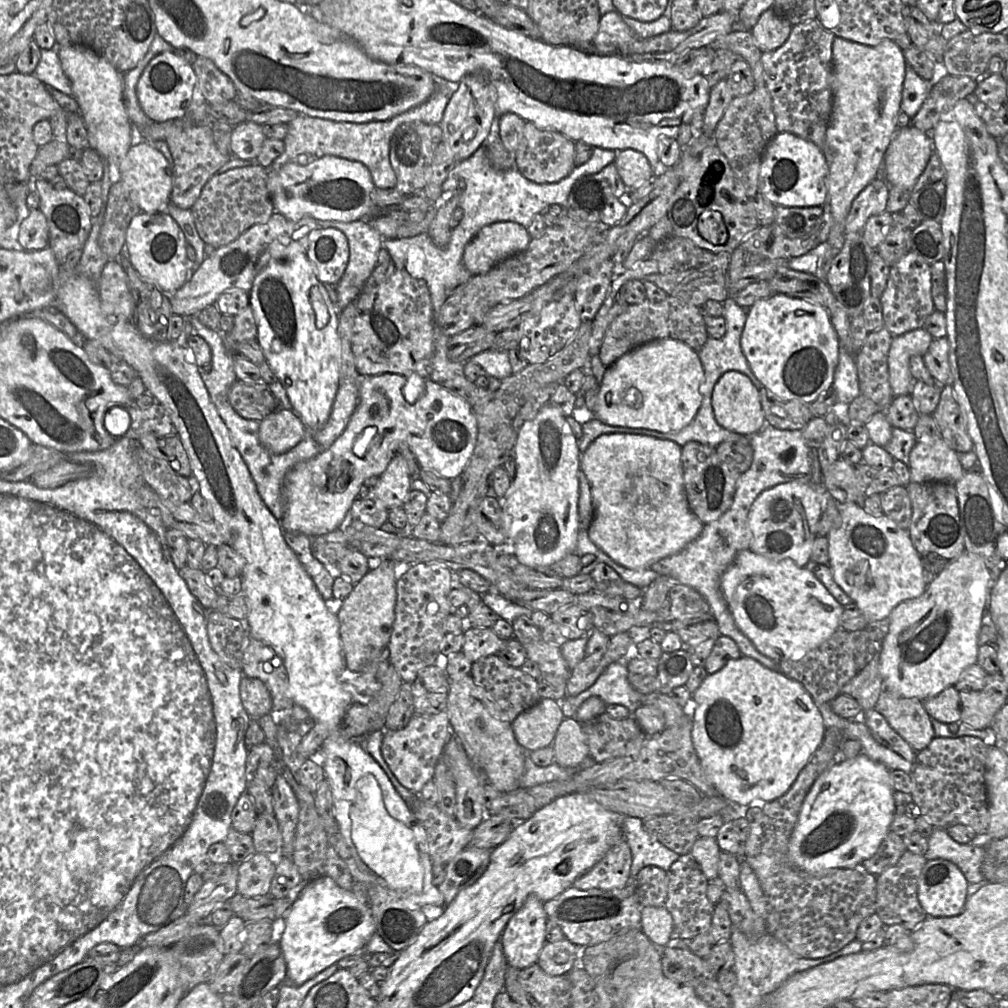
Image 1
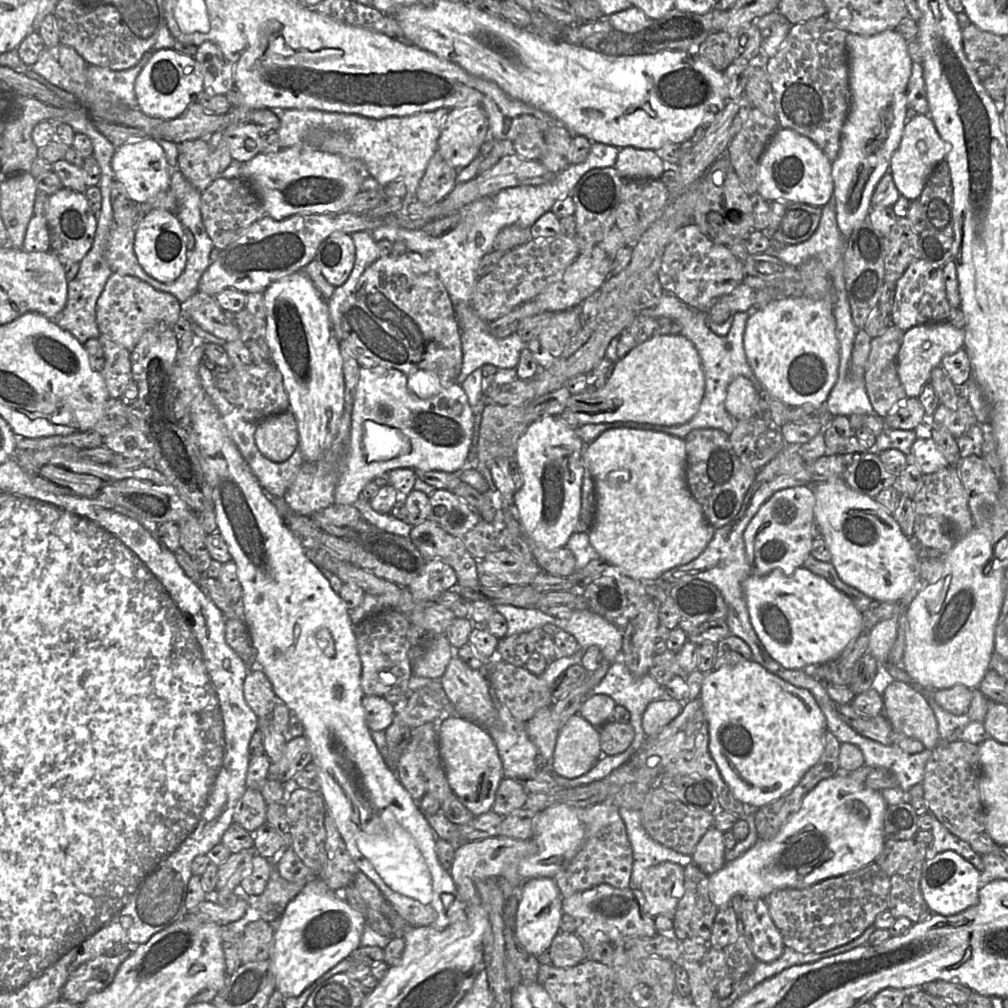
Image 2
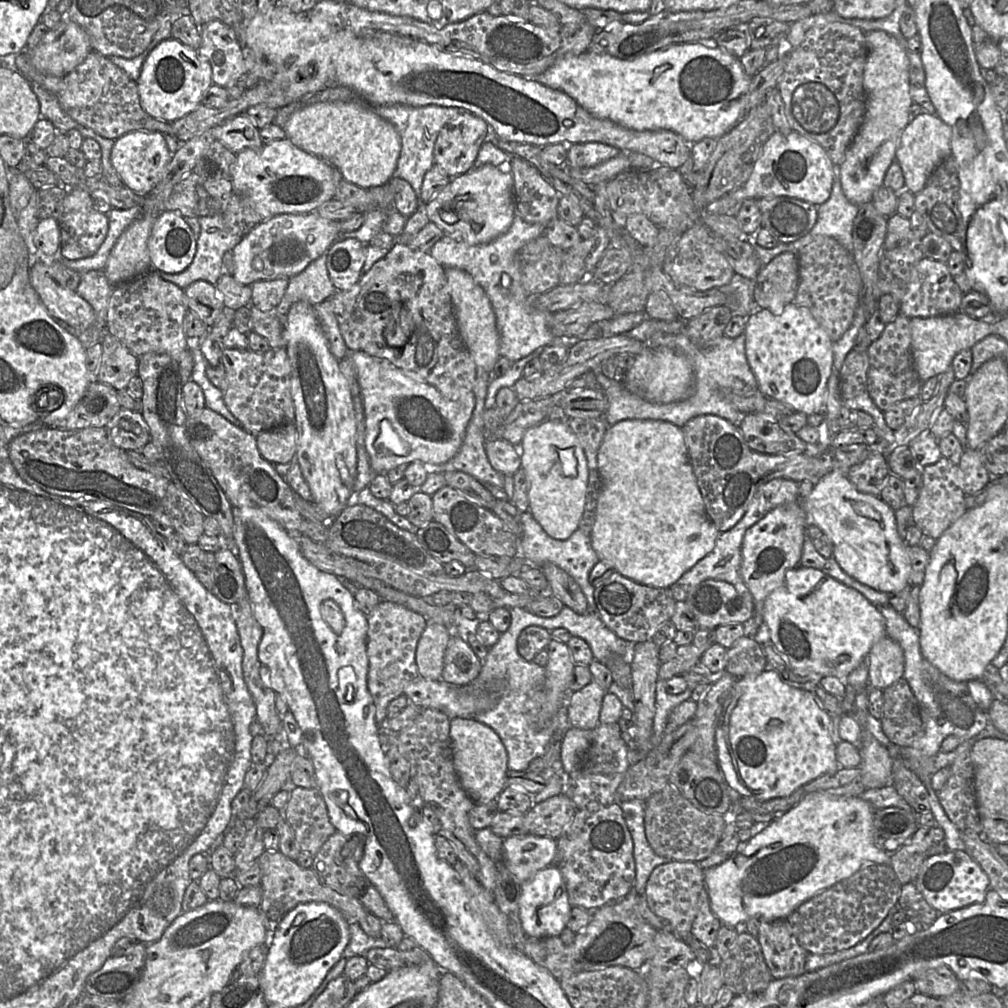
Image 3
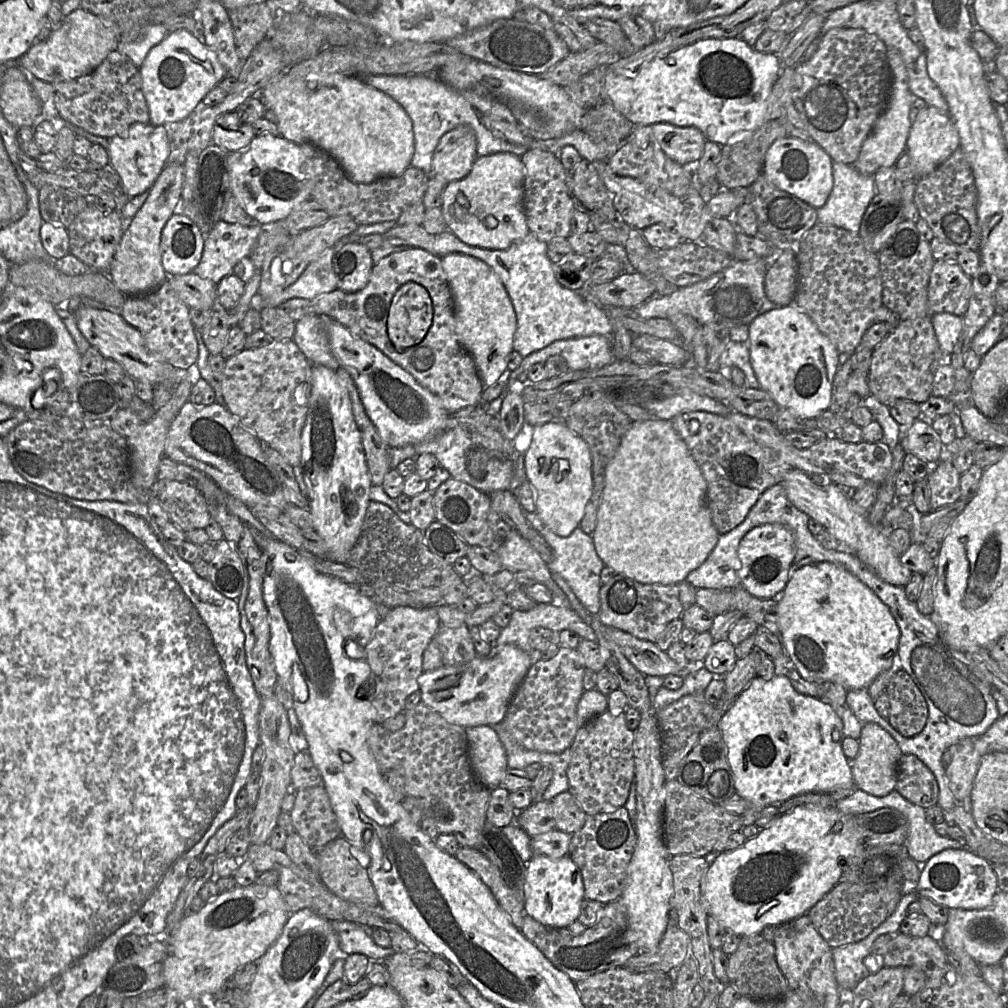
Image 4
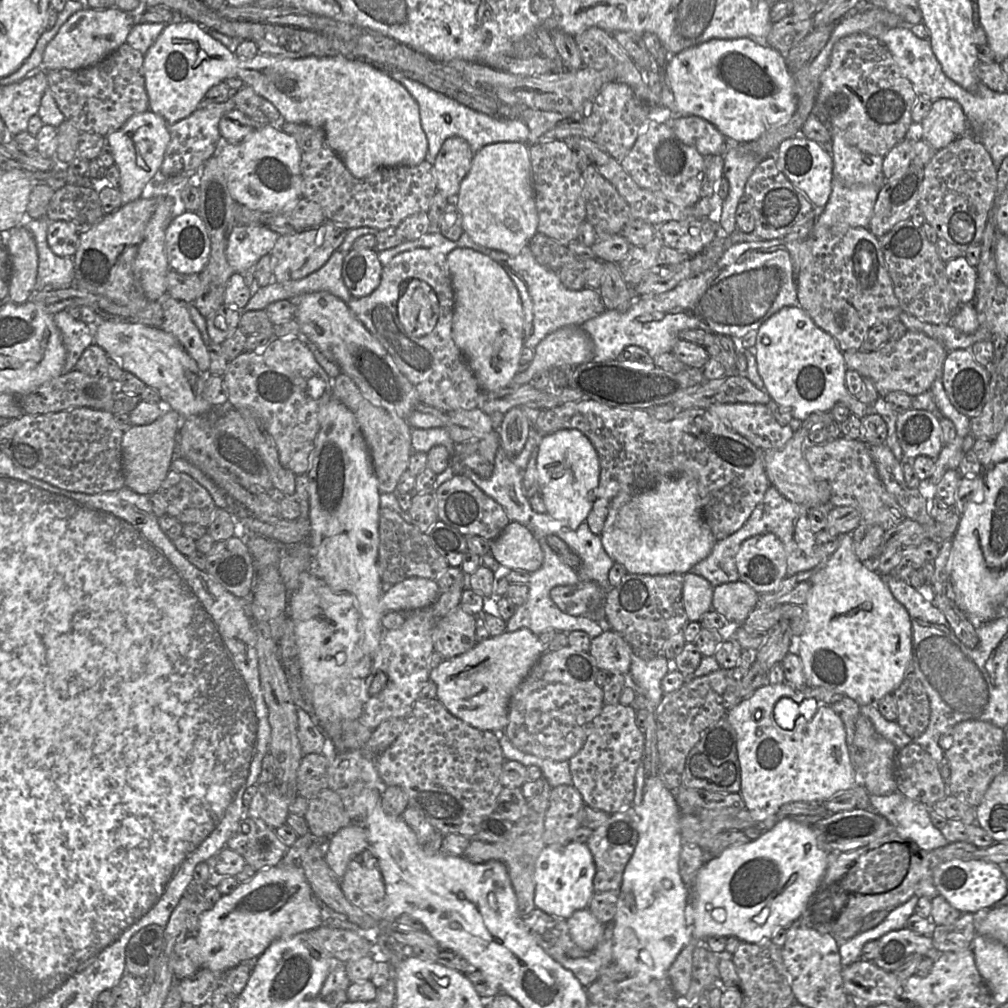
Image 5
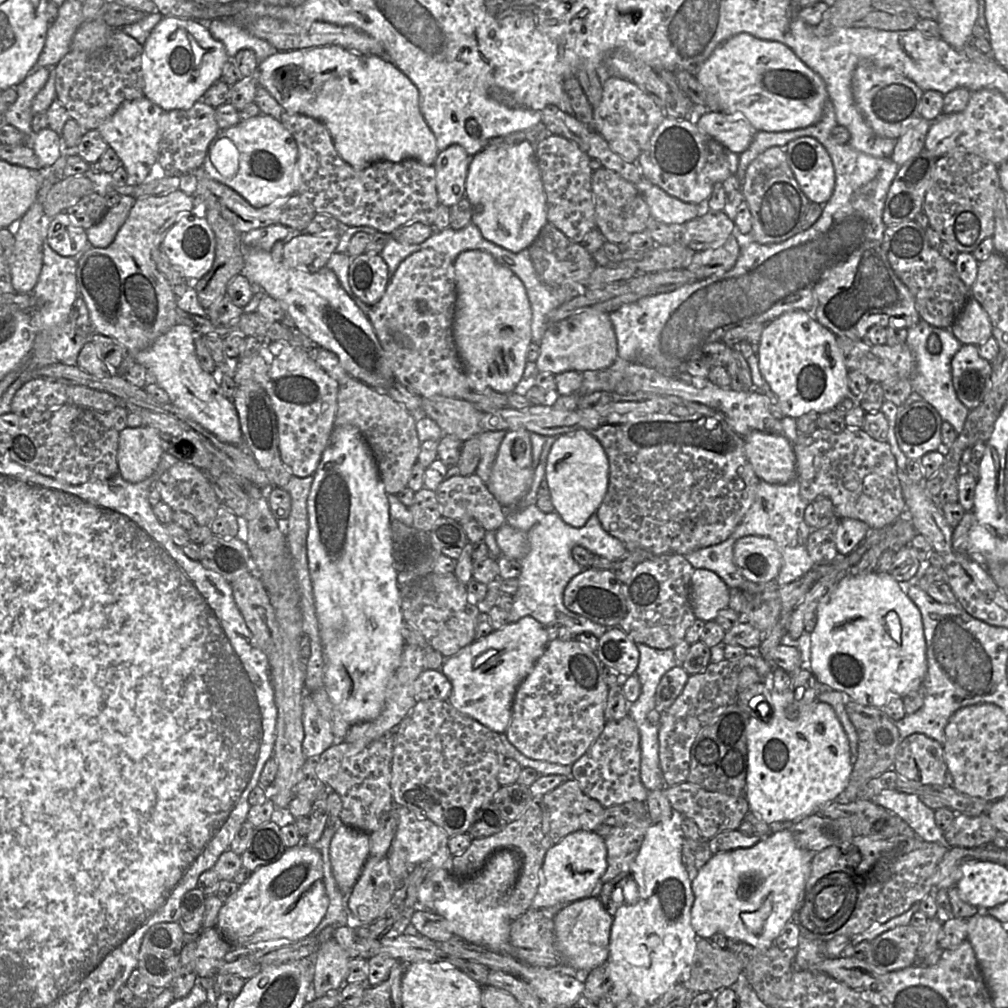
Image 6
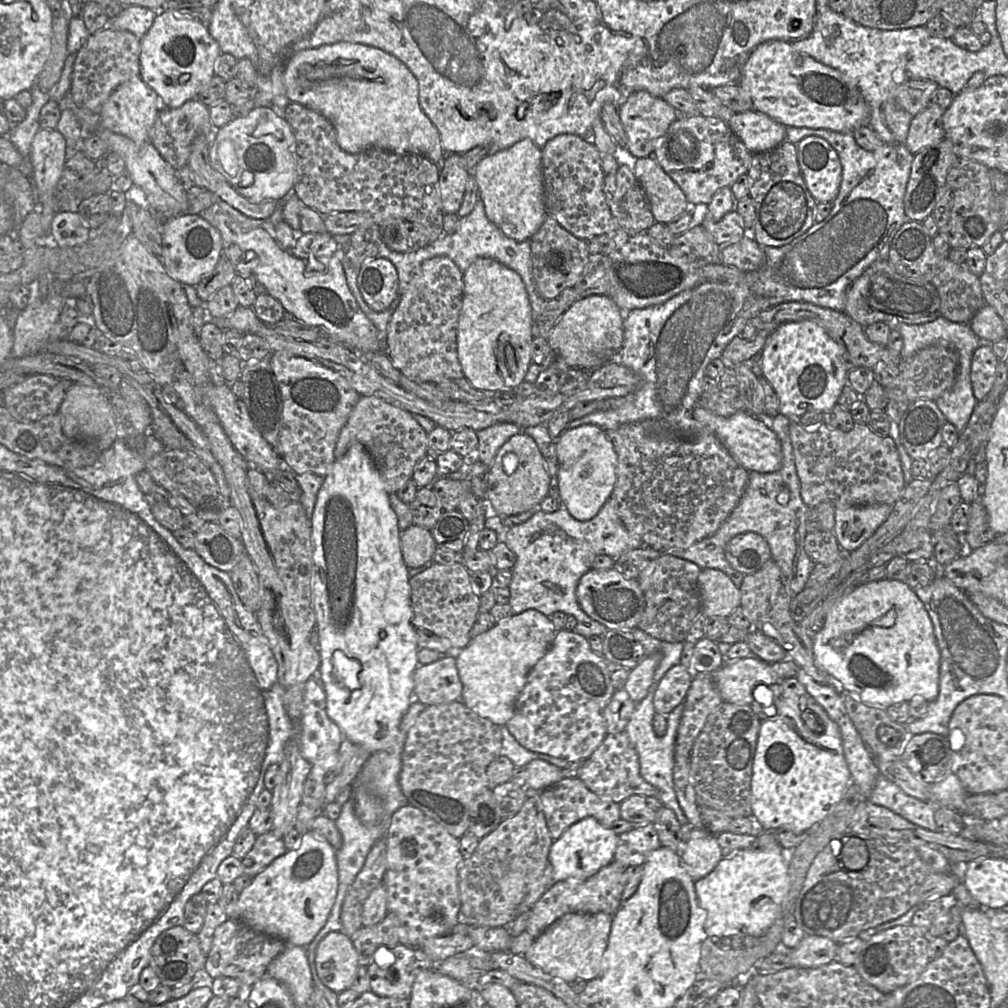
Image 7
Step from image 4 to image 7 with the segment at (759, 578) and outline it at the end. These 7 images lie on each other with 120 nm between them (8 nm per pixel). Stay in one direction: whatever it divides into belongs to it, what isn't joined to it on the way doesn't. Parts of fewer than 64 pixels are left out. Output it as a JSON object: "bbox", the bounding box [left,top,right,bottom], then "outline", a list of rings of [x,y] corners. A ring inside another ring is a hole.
{"bbox":[725,532,772,576],"outline":[[[745,532],[733,537],[725,547],[729,564],[745,576],[759,571],[772,559],[766,540],[755,532]]]}

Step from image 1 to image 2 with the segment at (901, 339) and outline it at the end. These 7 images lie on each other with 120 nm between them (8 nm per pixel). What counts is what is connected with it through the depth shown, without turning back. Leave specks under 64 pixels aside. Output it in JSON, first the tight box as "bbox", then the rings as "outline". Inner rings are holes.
{"bbox":[898,321,965,398],"outline":[[[942,321],[911,327],[904,332],[898,353],[898,376],[908,398],[918,398],[929,383],[931,372],[939,367],[944,356],[964,349],[965,332]]]}

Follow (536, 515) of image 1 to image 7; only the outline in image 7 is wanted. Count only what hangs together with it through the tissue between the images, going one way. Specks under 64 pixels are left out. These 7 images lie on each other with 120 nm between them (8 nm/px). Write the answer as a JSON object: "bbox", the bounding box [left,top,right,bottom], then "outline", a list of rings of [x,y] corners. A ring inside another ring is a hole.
{"bbox":[556,424,617,521],"outline":[[[594,424],[564,430],[556,440],[562,505],[578,521],[592,519],[609,499],[616,481],[617,455],[605,431]]]}

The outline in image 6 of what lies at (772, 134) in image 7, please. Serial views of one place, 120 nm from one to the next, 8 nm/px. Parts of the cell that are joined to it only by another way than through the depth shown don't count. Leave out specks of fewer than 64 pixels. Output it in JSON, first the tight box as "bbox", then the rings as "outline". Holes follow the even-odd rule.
{"bbox":[696,111,757,154],"outline":[[[708,111],[696,119],[696,125],[731,152],[741,154],[751,144],[757,130],[742,116]]]}

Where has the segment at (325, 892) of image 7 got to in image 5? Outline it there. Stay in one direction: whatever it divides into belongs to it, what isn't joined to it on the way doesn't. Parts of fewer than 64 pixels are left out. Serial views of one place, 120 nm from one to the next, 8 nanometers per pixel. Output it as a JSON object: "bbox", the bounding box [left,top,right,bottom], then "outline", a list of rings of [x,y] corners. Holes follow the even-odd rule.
{"bbox":[189,865,323,973],"outline":[[[278,865],[255,873],[236,889],[222,895],[215,905],[200,915],[198,930],[189,934],[196,938],[196,963],[199,969],[225,973],[249,959],[258,959],[268,946],[279,938],[309,932],[323,925],[322,905],[314,895],[300,867],[282,868]]]}

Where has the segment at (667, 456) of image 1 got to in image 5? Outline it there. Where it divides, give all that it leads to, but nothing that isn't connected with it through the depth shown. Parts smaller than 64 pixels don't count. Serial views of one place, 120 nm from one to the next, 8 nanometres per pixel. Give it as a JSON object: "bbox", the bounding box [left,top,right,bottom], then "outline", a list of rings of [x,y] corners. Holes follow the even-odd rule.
{"bbox":[600,474,716,575],"outline":[[[678,474],[672,477],[666,477],[658,480],[656,484],[648,489],[637,493],[621,493],[611,502],[609,511],[600,534],[603,548],[615,563],[623,565],[630,574],[647,574],[647,575],[665,575],[670,573],[686,574],[701,560],[705,559],[712,551],[716,539],[705,522],[700,504],[698,492],[698,482],[692,474]]]}

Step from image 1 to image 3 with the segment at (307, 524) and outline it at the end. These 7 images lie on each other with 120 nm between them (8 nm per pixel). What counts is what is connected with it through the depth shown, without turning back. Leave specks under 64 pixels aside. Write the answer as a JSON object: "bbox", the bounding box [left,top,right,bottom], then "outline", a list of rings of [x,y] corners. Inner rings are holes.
{"bbox":[348,351,475,474],"outline":[[[349,351],[348,354],[357,371],[365,412],[365,447],[371,468],[376,474],[387,473],[395,467],[414,461],[420,461],[428,466],[442,465],[456,455],[475,407],[472,390],[461,394],[456,400],[449,400],[412,371],[402,370],[387,360],[362,351]]]}

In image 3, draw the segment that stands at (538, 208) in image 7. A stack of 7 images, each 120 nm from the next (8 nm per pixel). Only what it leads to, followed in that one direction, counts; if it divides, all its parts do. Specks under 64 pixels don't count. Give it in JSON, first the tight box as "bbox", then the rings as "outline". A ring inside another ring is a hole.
{"bbox":[424,164,516,245],"outline":[[[490,164],[479,168],[473,167],[467,173],[452,178],[440,193],[424,204],[424,209],[429,221],[437,224],[446,235],[461,239],[471,245],[487,244],[507,232],[516,216],[513,176],[509,171],[502,171]]]}

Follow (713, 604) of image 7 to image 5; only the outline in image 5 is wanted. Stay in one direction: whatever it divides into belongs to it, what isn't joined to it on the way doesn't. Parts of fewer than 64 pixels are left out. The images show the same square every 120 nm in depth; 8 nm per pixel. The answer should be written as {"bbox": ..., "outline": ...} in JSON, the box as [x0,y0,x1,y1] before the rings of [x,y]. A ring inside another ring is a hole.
{"bbox":[683,571,714,621],"outline":[[[692,571],[684,574],[683,603],[689,621],[699,621],[701,616],[712,609],[714,586],[703,576]]]}

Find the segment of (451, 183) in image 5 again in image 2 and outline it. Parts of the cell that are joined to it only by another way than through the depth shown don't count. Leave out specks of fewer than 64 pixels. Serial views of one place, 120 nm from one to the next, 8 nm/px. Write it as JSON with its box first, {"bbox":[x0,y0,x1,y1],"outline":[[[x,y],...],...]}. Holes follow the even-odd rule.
{"bbox":[438,105,489,169],"outline":[[[478,105],[449,108],[438,139],[438,152],[455,169],[467,167],[488,136],[489,122]]]}

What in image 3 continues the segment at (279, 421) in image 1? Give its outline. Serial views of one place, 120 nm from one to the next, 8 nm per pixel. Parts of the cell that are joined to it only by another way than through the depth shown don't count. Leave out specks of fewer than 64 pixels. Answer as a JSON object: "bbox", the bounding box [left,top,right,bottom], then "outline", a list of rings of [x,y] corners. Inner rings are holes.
{"bbox":[255,423,297,464],"outline":[[[286,423],[255,436],[261,456],[272,464],[296,460],[297,438],[294,423]]]}

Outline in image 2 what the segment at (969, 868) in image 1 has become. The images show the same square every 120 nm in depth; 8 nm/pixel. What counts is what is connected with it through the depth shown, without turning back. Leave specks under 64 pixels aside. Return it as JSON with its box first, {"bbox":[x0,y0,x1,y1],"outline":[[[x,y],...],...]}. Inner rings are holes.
{"bbox":[928,815,984,874],"outline":[[[932,815],[933,842],[928,847],[928,859],[946,850],[953,850],[975,866],[982,874],[984,864],[982,855],[974,851],[968,842],[952,834],[940,821]]]}

